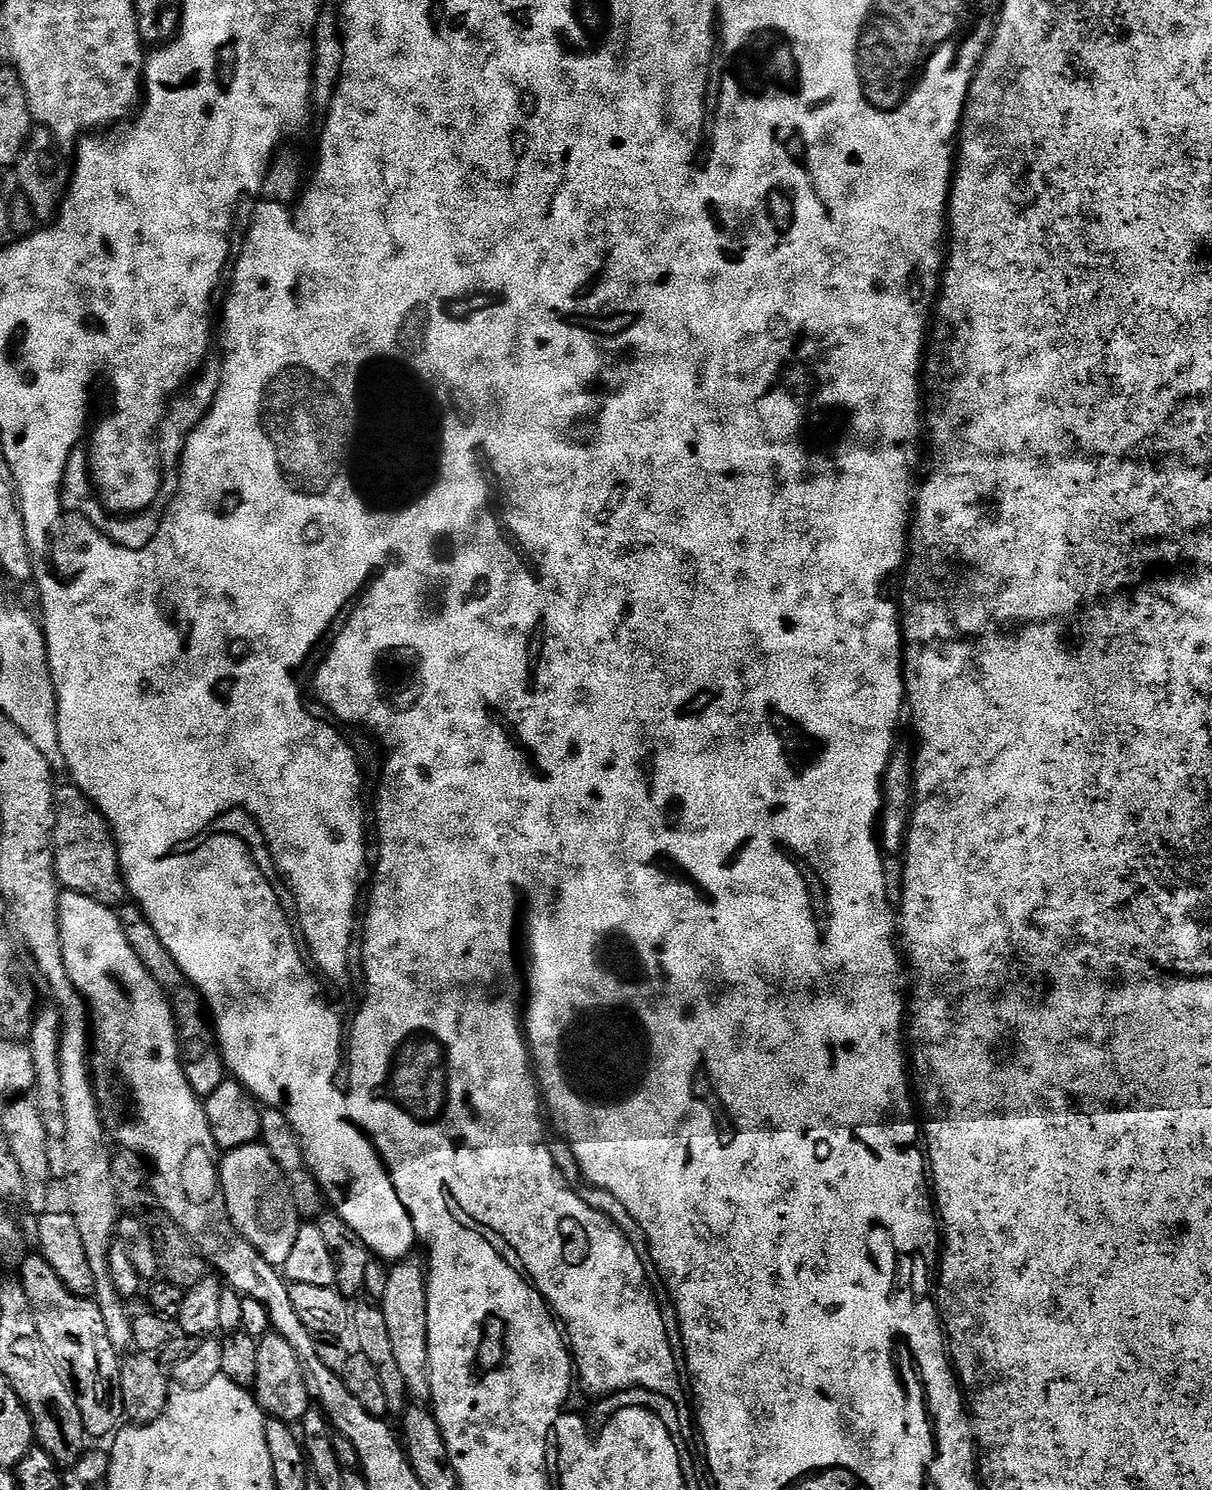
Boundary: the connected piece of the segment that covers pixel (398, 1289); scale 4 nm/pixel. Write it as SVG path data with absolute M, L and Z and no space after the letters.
M412 1259L395 1261L389 1267L382 1307L390 1329L390 1343L394 1346L394 1358L402 1370L402 1378L406 1378L409 1397L416 1402L428 1402L432 1399L428 1369L428 1273L421 1261L419 1264Z

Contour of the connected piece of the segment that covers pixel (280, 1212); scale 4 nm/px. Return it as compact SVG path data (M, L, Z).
M262 1142L238 1146L224 1152L218 1164L220 1187L224 1189L226 1206L234 1226L266 1258L266 1262L282 1266L290 1258L290 1249L300 1229L302 1218L296 1212L284 1171L274 1162L274 1154Z

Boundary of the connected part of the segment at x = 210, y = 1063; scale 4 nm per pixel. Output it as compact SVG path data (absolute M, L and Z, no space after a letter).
M125 902L119 905L118 915L122 922L122 930L126 934L126 942L134 946L134 954L138 954L138 962L146 966L148 973L158 982L158 986L172 1001L172 1011L176 1014L176 1037L180 1039L180 1065L186 1074L186 1082L190 1082L190 1090L201 1098L207 1098L222 1086L226 1079L224 1055L220 1053L220 1045L209 1017L206 1015L205 1005L199 992L189 987L184 972L174 962L170 950L166 950L162 938L158 938L154 926L146 918L140 905L135 902Z

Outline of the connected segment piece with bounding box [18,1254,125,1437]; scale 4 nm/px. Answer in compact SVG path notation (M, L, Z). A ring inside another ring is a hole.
M43 1254L35 1255L25 1258L18 1279L26 1290L26 1298L30 1298L30 1310L34 1310L38 1334L42 1334L42 1342L50 1346L50 1354L64 1365L75 1387L85 1433L89 1437L111 1437L125 1419L120 1385L121 1353L110 1342L110 1334L106 1334L106 1322L95 1299L76 1296L66 1290L62 1278L54 1274L54 1266L46 1262Z

